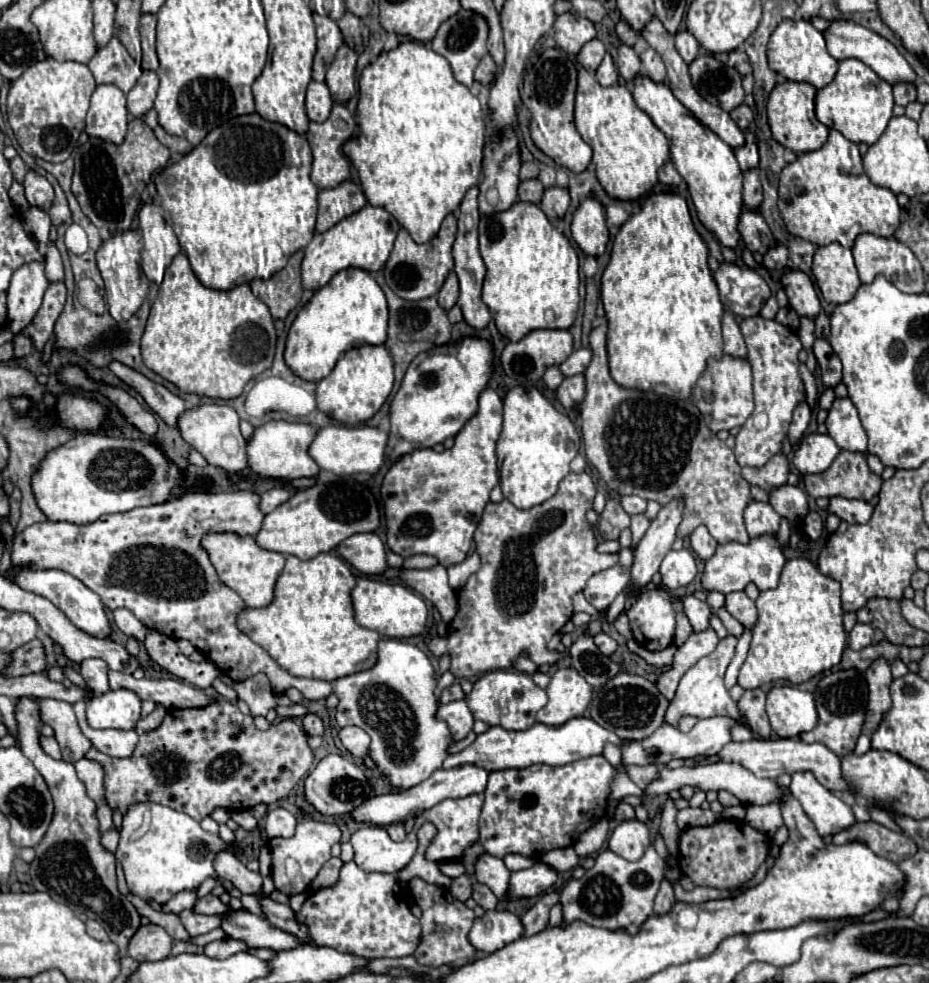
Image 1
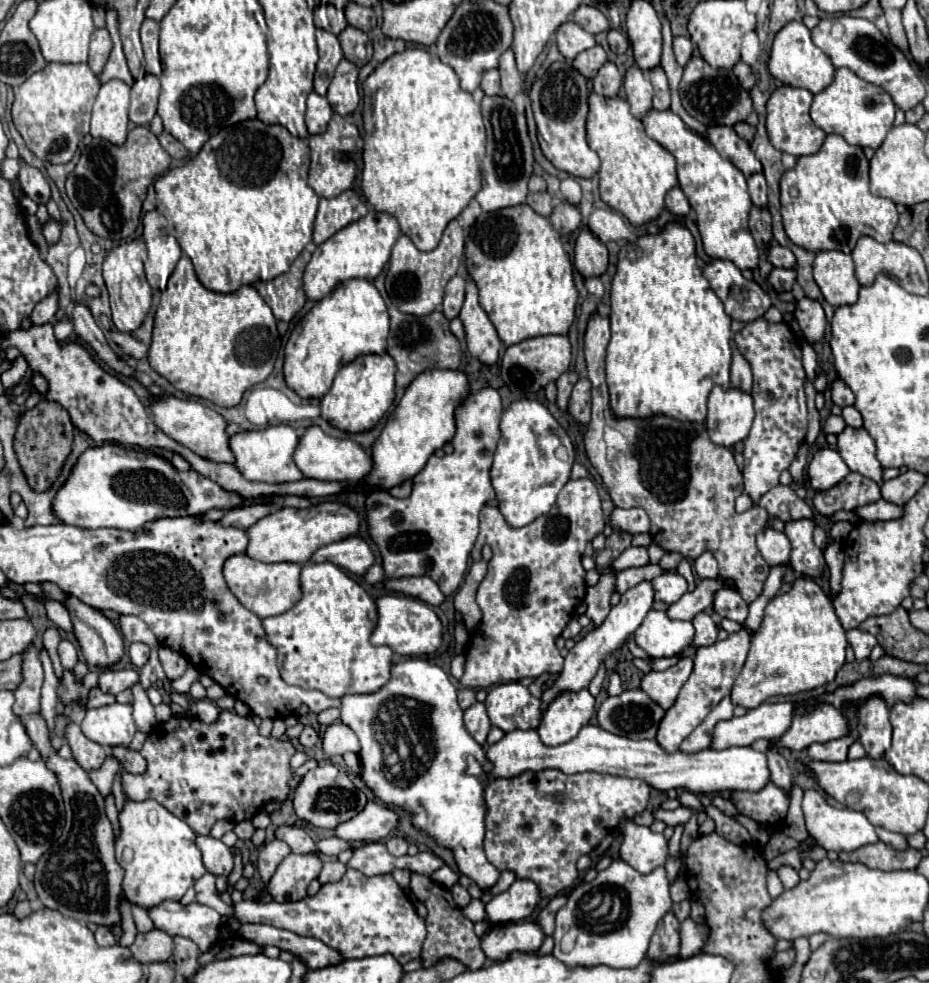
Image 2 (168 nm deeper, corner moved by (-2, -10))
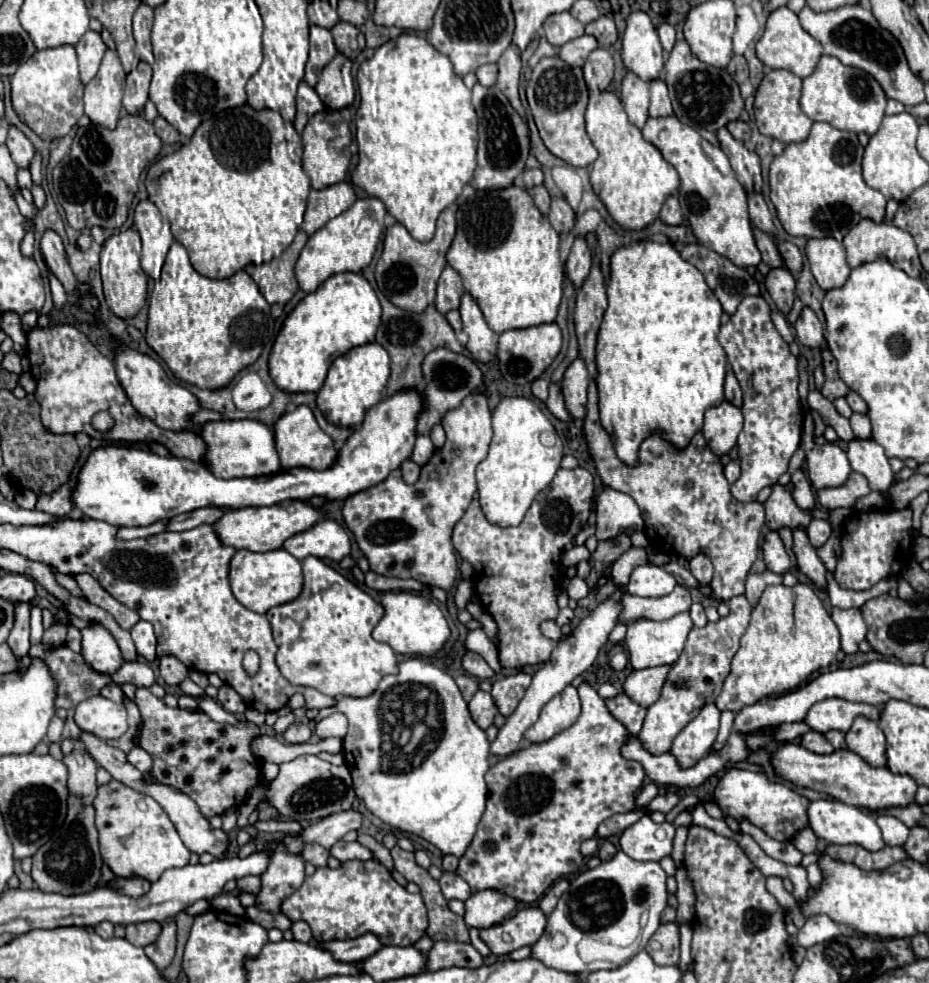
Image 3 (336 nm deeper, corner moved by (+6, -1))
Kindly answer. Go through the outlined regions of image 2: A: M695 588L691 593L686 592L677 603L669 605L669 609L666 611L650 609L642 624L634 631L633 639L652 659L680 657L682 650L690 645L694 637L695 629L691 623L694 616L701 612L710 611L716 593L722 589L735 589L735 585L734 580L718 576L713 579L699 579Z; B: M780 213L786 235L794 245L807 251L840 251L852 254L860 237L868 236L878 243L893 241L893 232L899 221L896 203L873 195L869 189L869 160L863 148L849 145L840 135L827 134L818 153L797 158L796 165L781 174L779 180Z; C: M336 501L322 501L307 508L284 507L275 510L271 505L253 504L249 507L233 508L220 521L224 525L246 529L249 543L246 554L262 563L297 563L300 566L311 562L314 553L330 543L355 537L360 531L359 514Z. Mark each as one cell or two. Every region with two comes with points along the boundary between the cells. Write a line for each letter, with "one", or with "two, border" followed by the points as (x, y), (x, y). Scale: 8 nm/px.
A: two, border (666, 611), (672, 618), (688, 620), (690, 622)
B: one
C: two, border (275, 510), (260, 518), (246, 529)

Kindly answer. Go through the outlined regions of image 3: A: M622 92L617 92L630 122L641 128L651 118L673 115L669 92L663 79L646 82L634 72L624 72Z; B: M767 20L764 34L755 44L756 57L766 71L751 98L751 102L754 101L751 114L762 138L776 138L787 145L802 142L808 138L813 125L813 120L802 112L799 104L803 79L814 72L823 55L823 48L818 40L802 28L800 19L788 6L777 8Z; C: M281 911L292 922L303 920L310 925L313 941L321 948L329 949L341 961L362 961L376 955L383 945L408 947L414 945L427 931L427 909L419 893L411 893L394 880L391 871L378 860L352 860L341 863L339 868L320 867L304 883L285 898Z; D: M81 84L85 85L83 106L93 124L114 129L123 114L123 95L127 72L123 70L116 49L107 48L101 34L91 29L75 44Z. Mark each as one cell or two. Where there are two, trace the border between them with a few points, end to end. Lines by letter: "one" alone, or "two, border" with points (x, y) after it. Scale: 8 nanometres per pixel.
A: two, border (649, 82), (648, 113), (651, 116)
B: two, border (766, 70), (769, 68), (788, 69), (802, 79)
C: two, border (319, 943), (327, 942), (331, 939), (355, 937), (369, 931), (373, 932), (383, 944)
D: two, border (106, 47), (97, 71), (84, 84)

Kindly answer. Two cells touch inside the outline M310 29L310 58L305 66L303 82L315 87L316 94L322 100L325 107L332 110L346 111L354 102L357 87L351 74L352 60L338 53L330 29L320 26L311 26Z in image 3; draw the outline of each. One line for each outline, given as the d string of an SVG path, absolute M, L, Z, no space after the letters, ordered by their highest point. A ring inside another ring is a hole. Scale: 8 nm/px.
M311 26L310 29L310 58L305 66L305 76L303 82L308 86L315 87L318 83L318 76L322 69L334 59L338 49L334 44L334 39L330 29L320 26Z
M339 53L320 72L315 90L325 107L346 111L354 102L357 87L351 67L352 60Z

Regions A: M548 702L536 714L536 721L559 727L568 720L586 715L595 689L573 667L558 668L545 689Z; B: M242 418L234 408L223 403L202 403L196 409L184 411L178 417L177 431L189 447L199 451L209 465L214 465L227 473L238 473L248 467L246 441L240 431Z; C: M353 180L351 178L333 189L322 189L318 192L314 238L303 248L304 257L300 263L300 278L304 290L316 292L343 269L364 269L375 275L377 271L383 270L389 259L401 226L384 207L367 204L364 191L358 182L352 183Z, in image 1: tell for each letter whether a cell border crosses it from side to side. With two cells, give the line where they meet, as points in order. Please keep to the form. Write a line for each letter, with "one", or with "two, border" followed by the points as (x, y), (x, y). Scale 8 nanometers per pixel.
A: one
B: one
C: two, border (367, 204), (342, 218), (325, 231), (315, 233)

